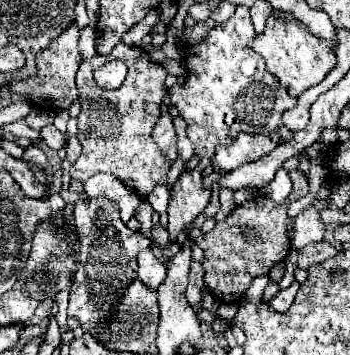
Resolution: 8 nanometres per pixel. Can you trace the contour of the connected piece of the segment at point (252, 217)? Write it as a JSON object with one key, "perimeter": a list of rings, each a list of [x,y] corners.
{"perimeter":[[[264,197],[248,199],[238,205],[224,221],[216,223],[210,233],[196,239],[196,245],[204,251],[204,281],[220,301],[238,303],[256,275],[270,273],[276,263],[288,257],[290,237],[286,229],[286,207],[288,203],[280,205]]]}

